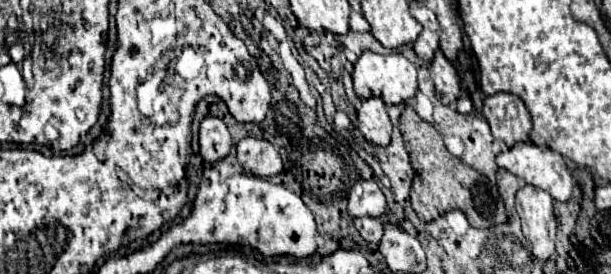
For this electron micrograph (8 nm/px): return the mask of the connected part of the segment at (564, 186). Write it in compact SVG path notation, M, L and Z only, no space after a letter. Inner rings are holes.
M518 142L512 148L508 148L506 152L500 152L496 156L496 164L502 166L502 168L506 168L506 170L510 170L514 176L524 178L528 184L546 190L554 200L566 202L570 198L570 194L572 194L574 178L568 172L564 158L558 152L550 150L550 148L540 148L540 146L530 144L530 142Z

